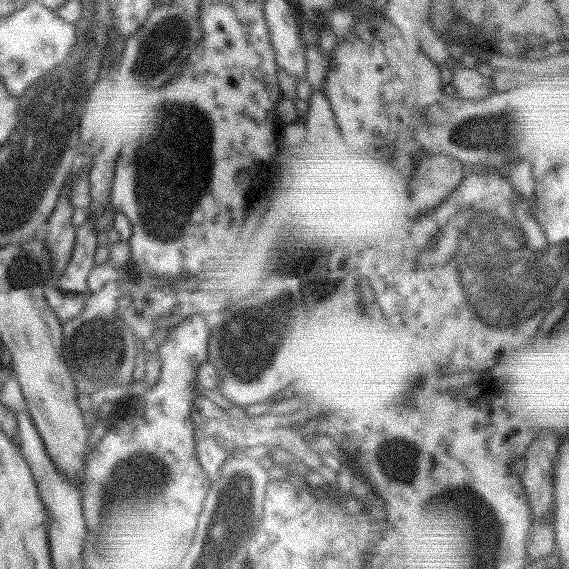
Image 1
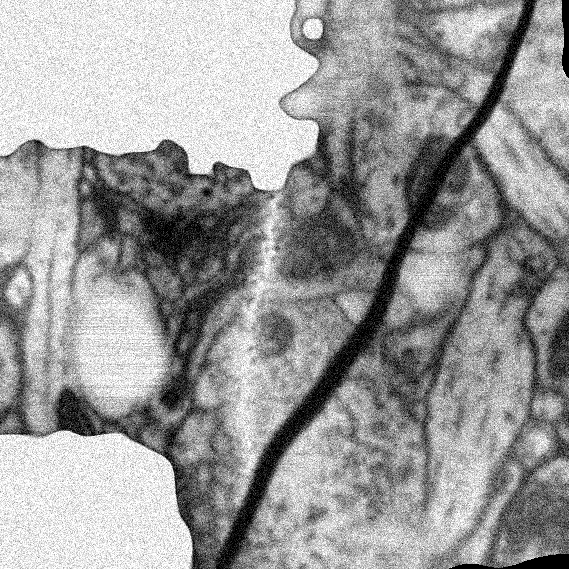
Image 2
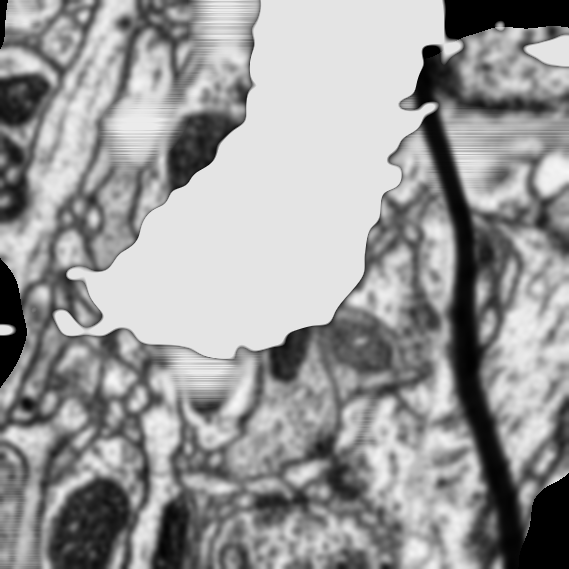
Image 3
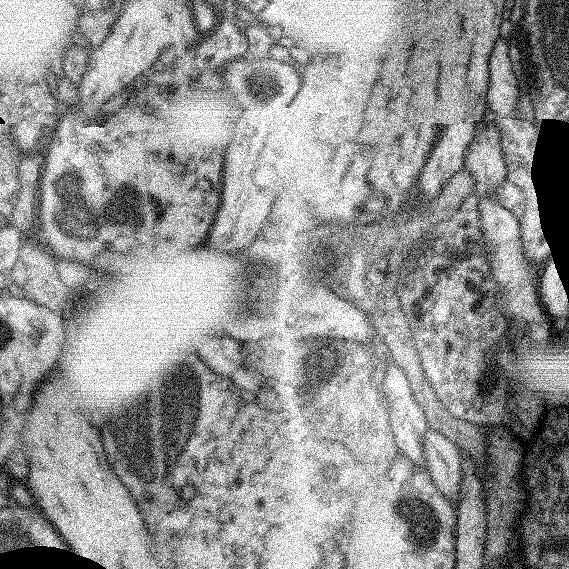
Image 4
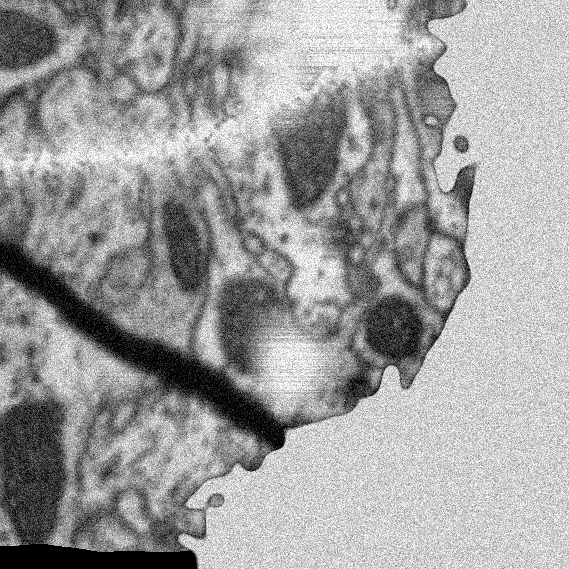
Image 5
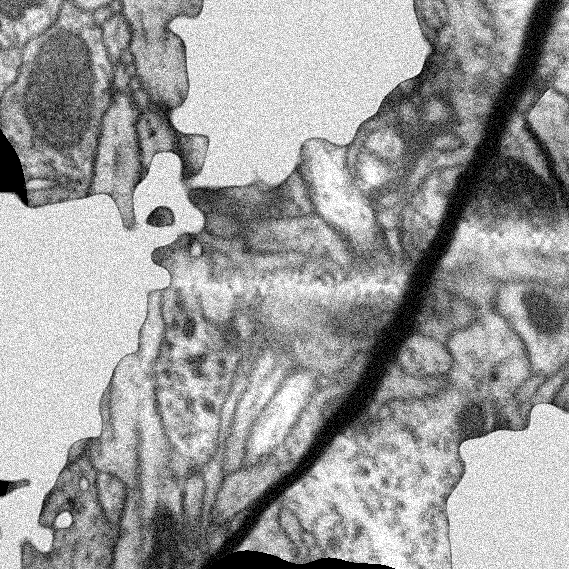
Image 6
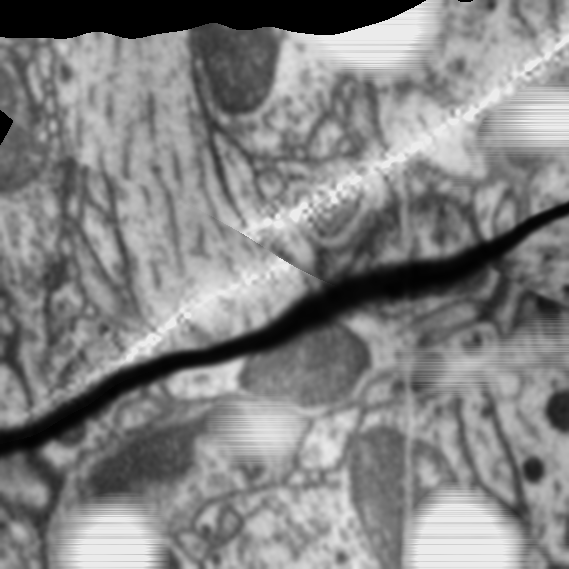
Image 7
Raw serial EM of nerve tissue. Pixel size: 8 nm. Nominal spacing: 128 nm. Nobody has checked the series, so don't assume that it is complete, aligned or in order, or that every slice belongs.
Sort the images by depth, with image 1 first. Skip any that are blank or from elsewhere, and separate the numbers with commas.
1, 5, 3, 2, 6, 4, 7

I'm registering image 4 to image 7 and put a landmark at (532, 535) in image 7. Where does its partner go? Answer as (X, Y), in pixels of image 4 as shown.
(34, 442)

